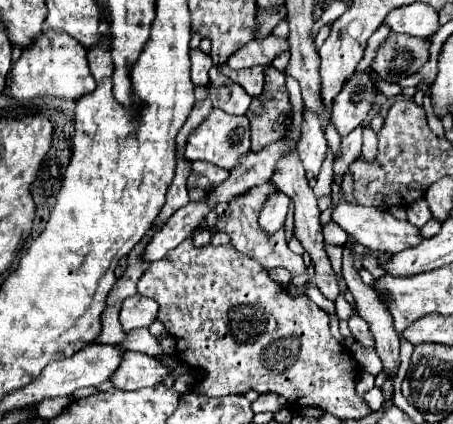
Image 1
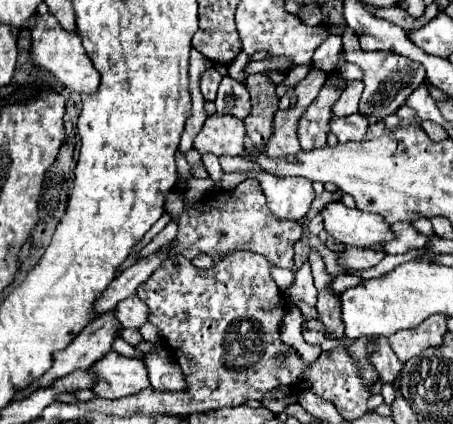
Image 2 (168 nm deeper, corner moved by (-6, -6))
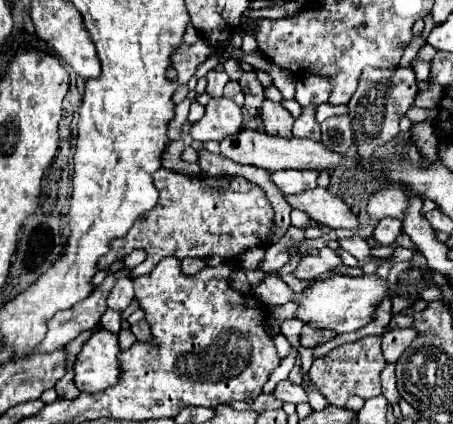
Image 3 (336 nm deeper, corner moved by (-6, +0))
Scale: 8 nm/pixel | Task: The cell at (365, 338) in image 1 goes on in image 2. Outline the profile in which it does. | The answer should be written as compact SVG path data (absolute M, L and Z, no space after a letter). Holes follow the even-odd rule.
M378 336L374 340L374 344L376 344L376 352L372 352L372 358L370 360L376 366L376 370L380 374L380 380L392 384L394 378L396 378L396 374L402 370L402 362L392 352L392 346L388 344L388 338Z

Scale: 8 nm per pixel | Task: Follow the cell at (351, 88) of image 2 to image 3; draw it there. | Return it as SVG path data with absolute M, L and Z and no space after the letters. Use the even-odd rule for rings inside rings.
M320 104L320 106L316 108L316 120L318 120L318 122L324 122L326 118L330 118L330 116L340 116L340 114L344 114L344 112L348 112L348 108L346 108L346 106Z

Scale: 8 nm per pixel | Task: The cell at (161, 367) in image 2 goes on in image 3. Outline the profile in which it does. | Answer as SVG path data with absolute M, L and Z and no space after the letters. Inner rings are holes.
M140 320L138 324L132 324L130 330L134 332L134 336L140 340L140 342L146 342L150 338L150 326L146 320Z

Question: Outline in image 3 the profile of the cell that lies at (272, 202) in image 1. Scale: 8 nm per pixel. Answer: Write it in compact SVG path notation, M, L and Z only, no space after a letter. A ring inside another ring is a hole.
M280 170L272 174L272 180L282 190L282 194L296 194L316 186L320 170Z

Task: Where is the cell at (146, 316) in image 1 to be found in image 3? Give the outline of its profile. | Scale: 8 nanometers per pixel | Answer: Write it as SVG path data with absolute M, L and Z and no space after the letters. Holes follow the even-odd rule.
M120 278L116 280L114 288L108 292L108 306L112 310L124 312L130 302L134 300L134 288L132 288L132 280L130 278Z

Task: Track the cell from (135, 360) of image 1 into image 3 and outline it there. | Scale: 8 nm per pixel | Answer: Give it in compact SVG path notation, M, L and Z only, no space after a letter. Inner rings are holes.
M96 330L82 346L74 364L74 384L80 392L102 392L118 382L118 336Z

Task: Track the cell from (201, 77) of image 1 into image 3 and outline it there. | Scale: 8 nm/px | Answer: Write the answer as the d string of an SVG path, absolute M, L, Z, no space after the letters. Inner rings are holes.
M210 70L208 72L208 88L206 88L206 92L212 96L212 98L216 98L216 96L222 96L222 90L224 90L224 86L226 86L226 82L228 82L230 78L228 78L228 74L224 72L224 70Z

